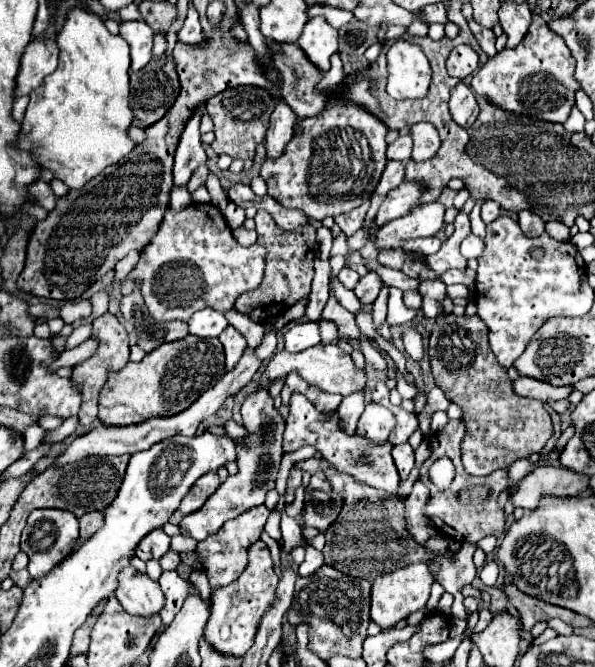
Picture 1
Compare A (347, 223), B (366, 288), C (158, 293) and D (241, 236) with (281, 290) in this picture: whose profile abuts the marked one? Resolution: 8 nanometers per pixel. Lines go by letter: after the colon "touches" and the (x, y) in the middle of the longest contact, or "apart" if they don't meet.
A: apart
B: apart
C: touches (262, 274)
D: touches (257, 236)

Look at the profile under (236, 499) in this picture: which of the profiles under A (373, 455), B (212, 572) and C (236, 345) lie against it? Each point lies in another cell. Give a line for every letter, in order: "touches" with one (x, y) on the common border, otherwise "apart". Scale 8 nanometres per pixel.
A: touches (283, 436)
B: touches (228, 520)
C: apart

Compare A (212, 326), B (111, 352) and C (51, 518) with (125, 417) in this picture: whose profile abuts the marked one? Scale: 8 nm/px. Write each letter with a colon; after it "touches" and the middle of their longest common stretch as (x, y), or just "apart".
A: touches (203, 336)
B: touches (103, 387)
C: apart

